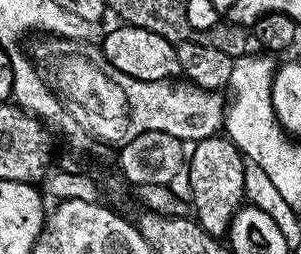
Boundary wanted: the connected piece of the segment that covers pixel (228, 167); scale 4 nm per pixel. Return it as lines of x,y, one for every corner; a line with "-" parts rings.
219,133
207,139
201,139
190,148
189,162
185,167
185,179
187,175
187,187
191,190
191,203
195,206
194,218
201,225
201,229
205,229
205,233
216,237
228,234
231,219
245,199
243,193
244,162
242,152
229,138

